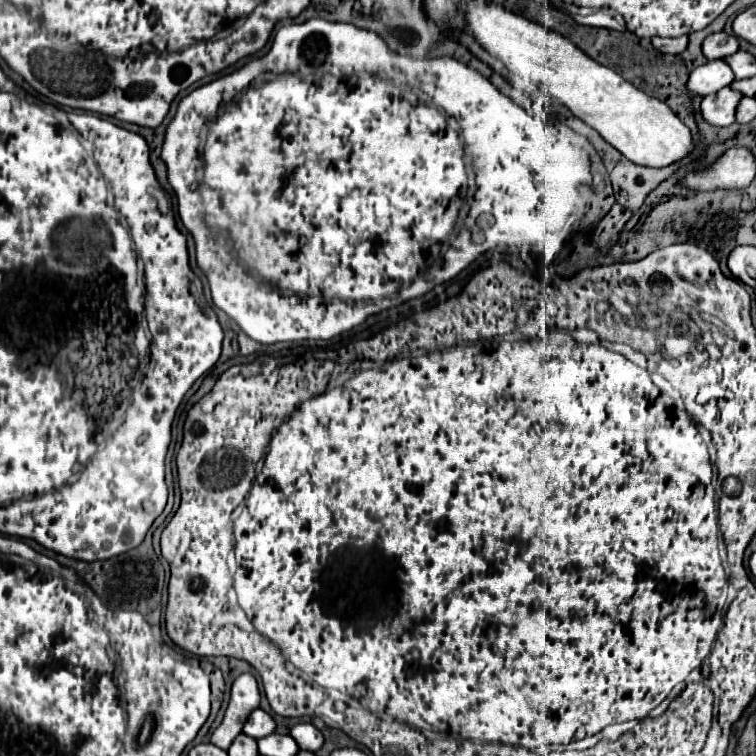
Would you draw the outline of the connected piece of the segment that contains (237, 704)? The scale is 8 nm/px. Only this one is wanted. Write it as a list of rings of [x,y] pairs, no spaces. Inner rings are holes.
[[[251,673],[239,675],[233,683],[231,701],[225,711],[223,723],[213,731],[211,743],[221,749],[229,749],[233,739],[243,731],[243,723],[247,721],[251,711],[259,707],[259,703],[261,703],[261,695],[255,677]]]

